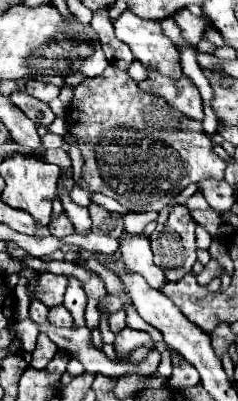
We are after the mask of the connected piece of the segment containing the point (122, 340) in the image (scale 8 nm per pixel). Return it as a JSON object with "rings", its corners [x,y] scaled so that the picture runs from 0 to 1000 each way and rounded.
{"rings":[[[525,815],[483,833],[479,868],[492,883],[508,885],[634,848],[634,838],[613,825]]]}

